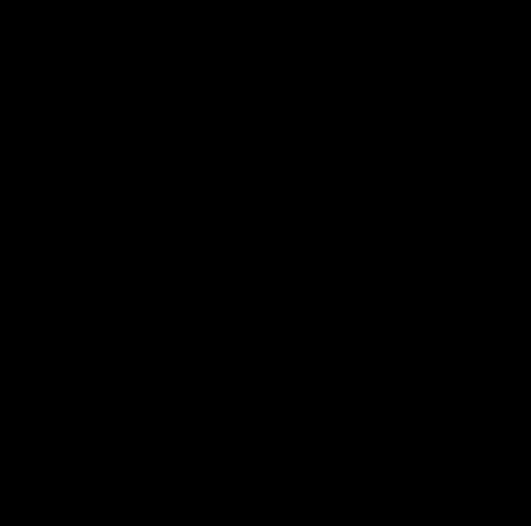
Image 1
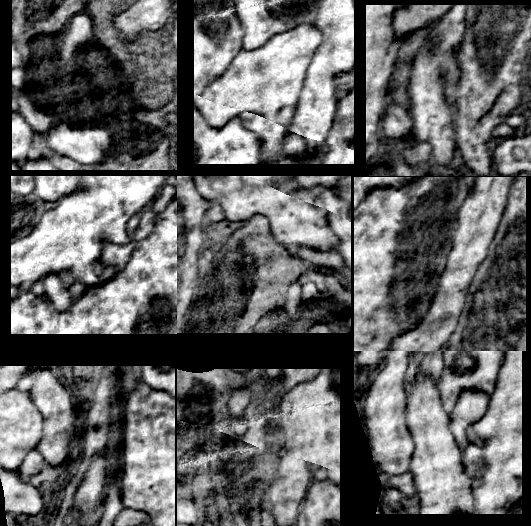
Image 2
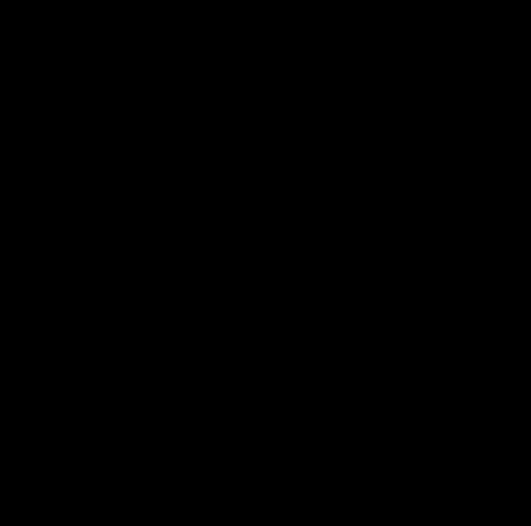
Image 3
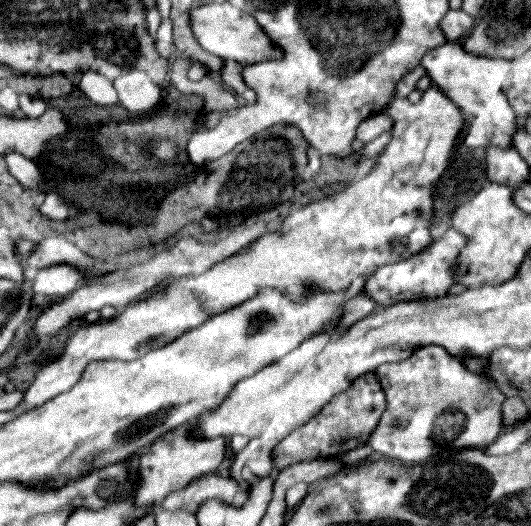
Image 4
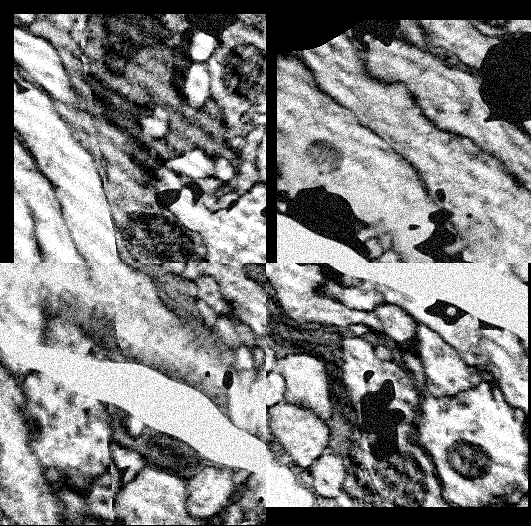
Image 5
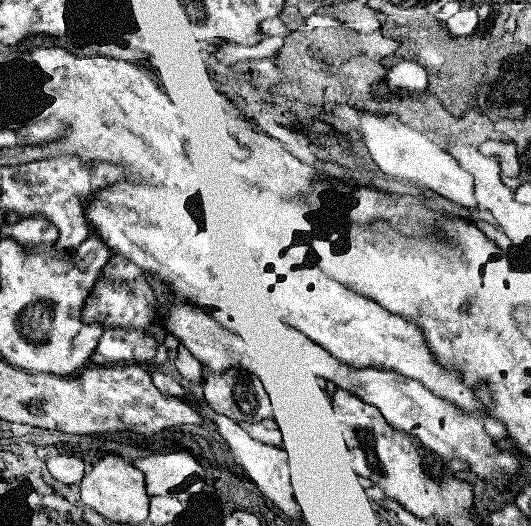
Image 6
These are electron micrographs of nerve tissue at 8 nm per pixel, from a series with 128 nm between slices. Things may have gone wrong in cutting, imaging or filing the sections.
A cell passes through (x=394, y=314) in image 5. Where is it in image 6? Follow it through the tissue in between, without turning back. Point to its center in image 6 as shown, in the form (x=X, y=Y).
(x=188, y=365)

